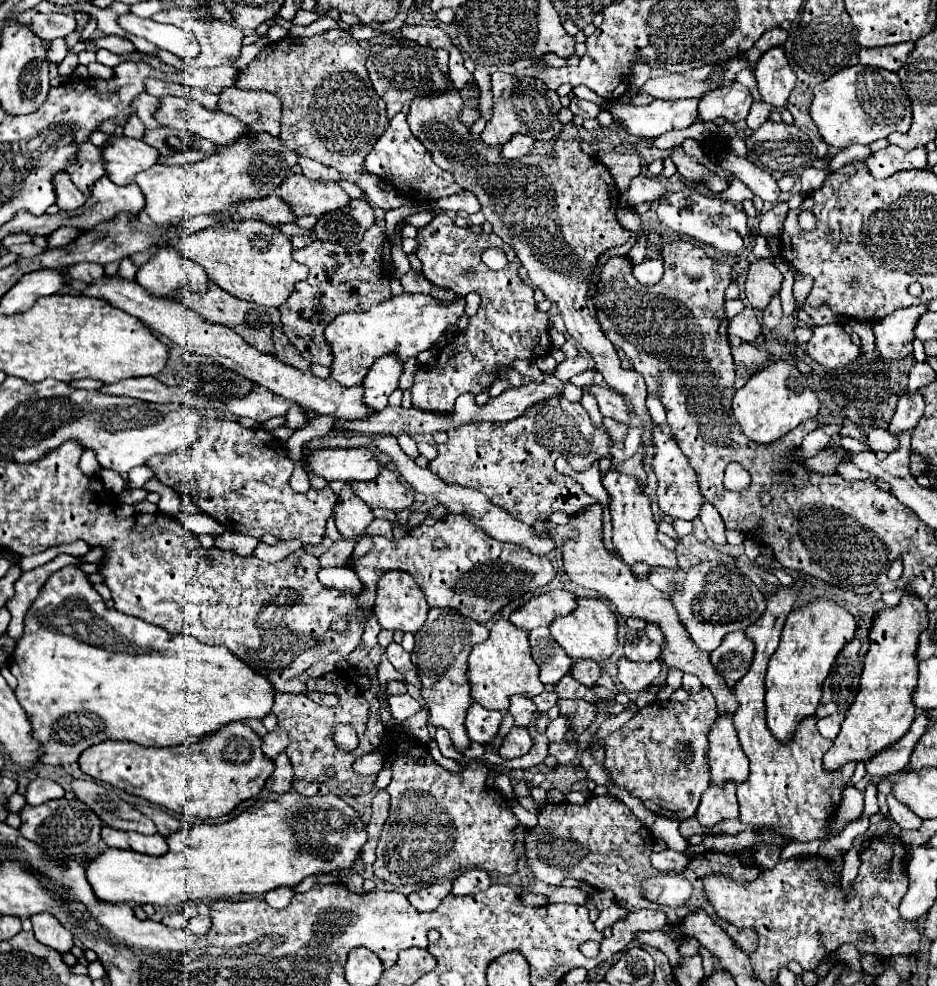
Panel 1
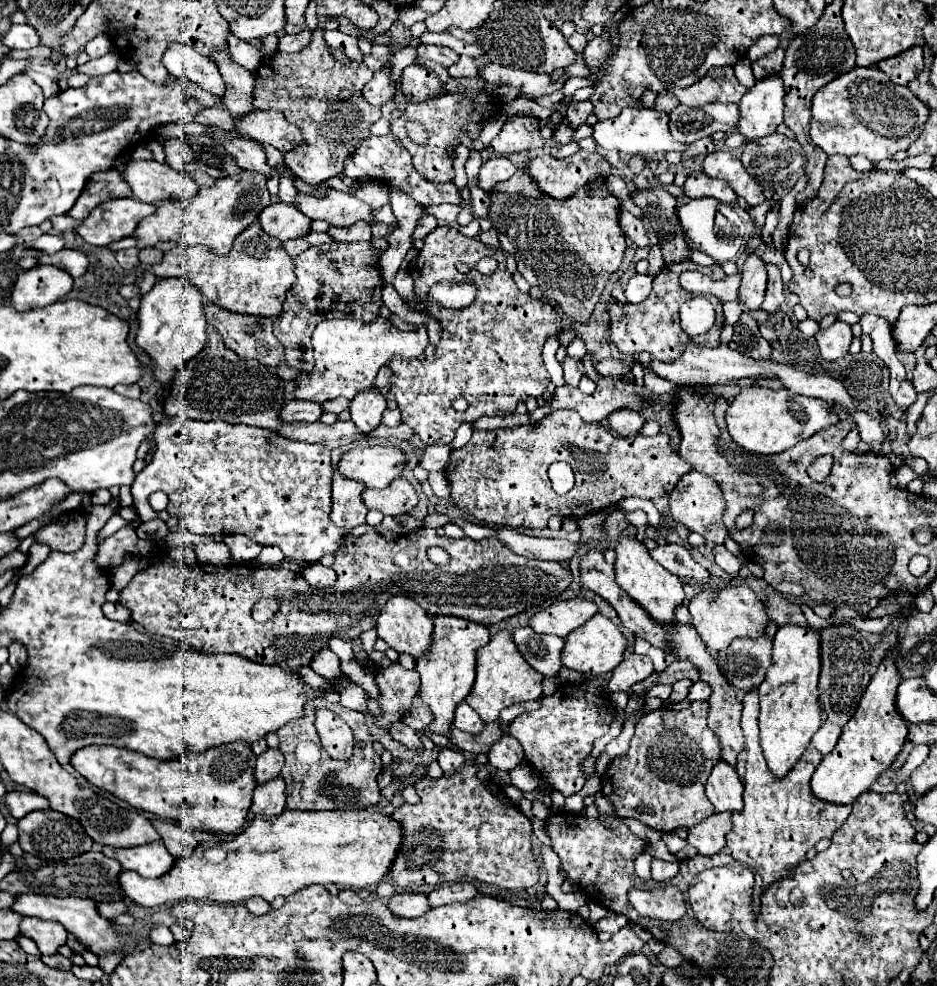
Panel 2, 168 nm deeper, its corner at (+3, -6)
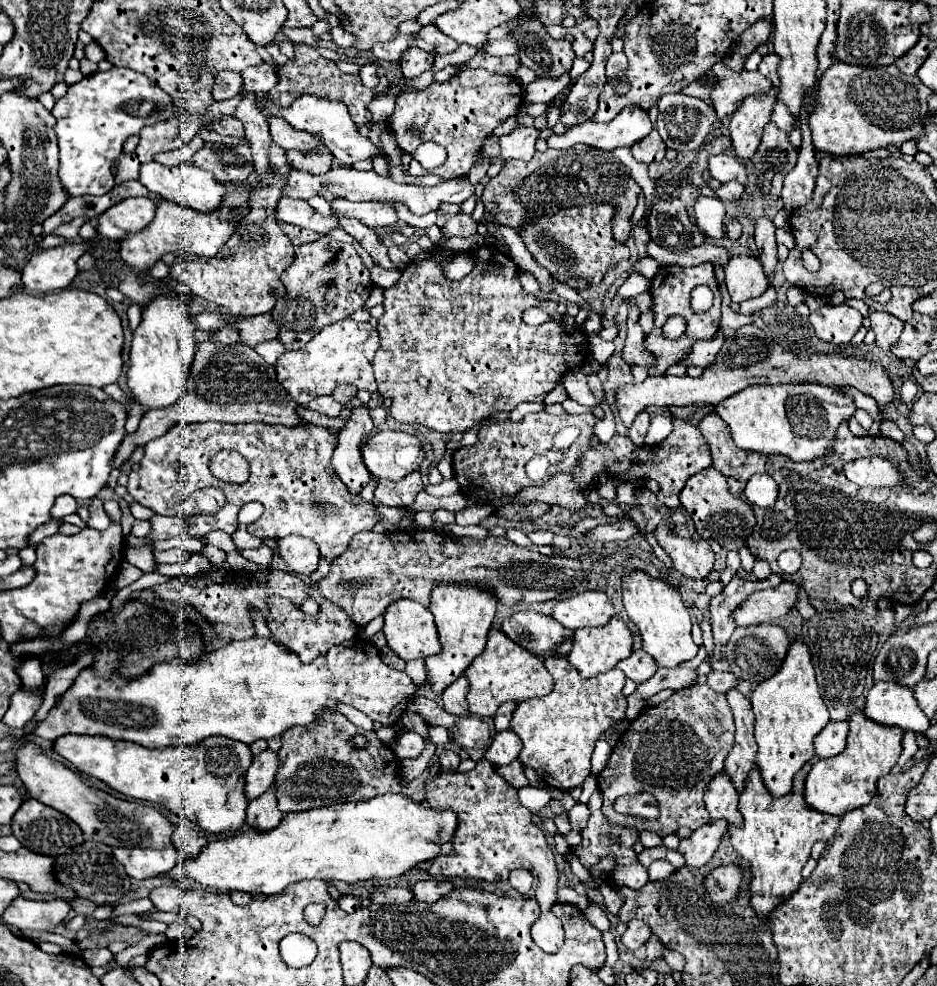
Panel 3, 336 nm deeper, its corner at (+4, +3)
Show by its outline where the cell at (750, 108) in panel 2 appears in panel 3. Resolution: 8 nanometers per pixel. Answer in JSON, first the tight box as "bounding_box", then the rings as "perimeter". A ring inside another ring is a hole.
{"bounding_box":[729,87,777,159],"perimeter":[[[771,87],[767,97],[745,97],[743,105],[735,111],[729,123],[733,149],[741,159],[753,157],[755,149],[759,147],[763,127],[771,121],[773,105],[777,103],[777,87]]]}

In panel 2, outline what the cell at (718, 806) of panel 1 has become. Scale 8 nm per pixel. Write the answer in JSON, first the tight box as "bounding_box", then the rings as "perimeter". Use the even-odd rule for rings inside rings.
{"bounding_box":[688,814,732,856],"perimeter":[[[712,814],[700,826],[688,830],[688,844],[698,850],[700,856],[714,856],[724,850],[726,834],[732,830],[732,814]]]}

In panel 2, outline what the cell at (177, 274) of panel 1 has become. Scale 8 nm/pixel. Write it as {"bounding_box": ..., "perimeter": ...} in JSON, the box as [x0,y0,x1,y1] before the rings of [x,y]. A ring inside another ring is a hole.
{"bounding_box":[136,278,206,384],"perimeter":[[[164,278],[142,296],[140,330],[136,344],[148,354],[152,362],[152,374],[160,384],[172,384],[176,372],[184,368],[206,344],[206,318],[202,310],[202,294],[182,278]]]}

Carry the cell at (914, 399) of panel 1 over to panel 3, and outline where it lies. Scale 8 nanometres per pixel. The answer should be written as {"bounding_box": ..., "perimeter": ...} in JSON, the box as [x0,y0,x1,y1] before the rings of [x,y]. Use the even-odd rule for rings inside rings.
{"bounding_box":[869,309,903,351],"perimeter":[[[869,309],[869,321],[871,321],[871,329],[877,335],[877,341],[875,341],[877,347],[883,351],[889,351],[903,331],[903,321],[899,321],[897,317],[885,311],[875,311],[875,309]]]}

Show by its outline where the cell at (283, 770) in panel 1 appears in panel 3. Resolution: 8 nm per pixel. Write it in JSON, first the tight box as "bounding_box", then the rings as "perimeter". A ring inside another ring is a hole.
{"bounding_box":[247,785,283,831],"perimeter":[[[271,785],[267,793],[253,799],[247,807],[247,823],[261,831],[269,831],[277,827],[281,819],[283,819],[283,813],[279,813],[279,807],[275,801],[275,785]]]}

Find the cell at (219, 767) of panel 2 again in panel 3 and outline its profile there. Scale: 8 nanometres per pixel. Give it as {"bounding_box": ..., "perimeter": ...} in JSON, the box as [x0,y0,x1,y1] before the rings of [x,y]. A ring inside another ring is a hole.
{"bounding_box":[53,735,253,833],"perimeter":[[[63,735],[53,743],[53,749],[61,757],[65,757],[69,763],[73,763],[75,769],[103,781],[113,791],[133,799],[151,801],[161,807],[167,807],[183,815],[185,819],[197,823],[201,829],[209,833],[223,833],[223,831],[235,833],[245,823],[245,809],[249,805],[249,799],[245,795],[245,773],[253,761],[253,755],[251,755],[251,749],[241,741],[225,739],[225,737],[209,737],[189,747],[147,749],[137,743],[115,741],[108,737],[97,737],[97,735]]]}

